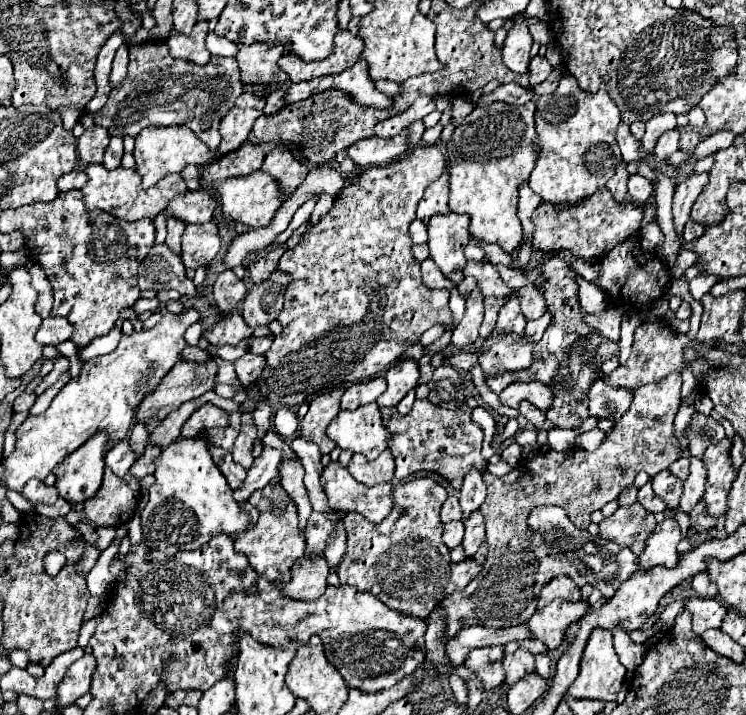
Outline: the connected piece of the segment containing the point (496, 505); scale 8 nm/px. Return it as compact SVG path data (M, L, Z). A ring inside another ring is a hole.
M669 374L661 384L641 386L635 390L629 410L615 422L599 450L585 452L569 448L563 452L537 454L533 460L521 460L507 476L497 478L485 472L487 498L483 502L483 516L487 526L489 554L483 570L465 590L445 598L437 608L445 612L445 640L453 638L463 628L507 628L519 626L537 610L537 596L545 580L545 554L547 544L533 534L525 520L537 506L561 506L577 528L591 524L591 512L615 500L621 490L633 484L635 474L645 470L649 476L669 468L681 456L673 438L673 418L679 410L681 374ZM529 538L531 542L521 542ZM543 560L543 562L541 562ZM539 566L539 568L537 568Z

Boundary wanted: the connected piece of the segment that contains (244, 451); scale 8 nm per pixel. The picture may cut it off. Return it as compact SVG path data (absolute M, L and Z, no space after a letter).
M245 414L243 416L243 424L241 424L241 434L237 436L235 440L235 446L233 446L233 460L235 462L241 462L247 470L253 462L253 456L251 456L251 448L253 448L253 440L255 440L255 426L251 422L251 414Z

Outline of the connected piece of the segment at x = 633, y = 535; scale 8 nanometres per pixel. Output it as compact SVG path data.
M635 502L627 508L617 508L613 516L603 518L599 524L599 536L619 546L627 546L635 554L641 554L645 538L655 528L655 524L655 516L647 512L639 502Z

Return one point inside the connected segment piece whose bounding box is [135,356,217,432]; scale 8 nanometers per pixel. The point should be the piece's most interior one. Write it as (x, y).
(186, 381)

